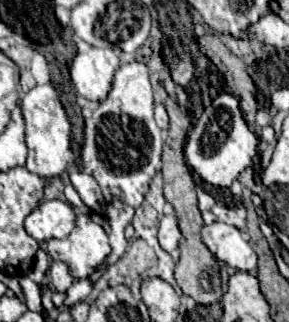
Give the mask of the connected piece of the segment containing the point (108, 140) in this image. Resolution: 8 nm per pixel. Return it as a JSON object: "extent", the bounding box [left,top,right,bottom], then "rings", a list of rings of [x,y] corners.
{"extent":[82,61,164,207],"rings":[[[140,61],[124,63],[114,75],[112,91],[106,101],[102,101],[94,115],[86,119],[82,167],[98,181],[106,203],[120,199],[130,207],[140,207],[144,195],[148,193],[150,181],[160,167],[162,145],[164,133],[154,121],[148,69]]]}

